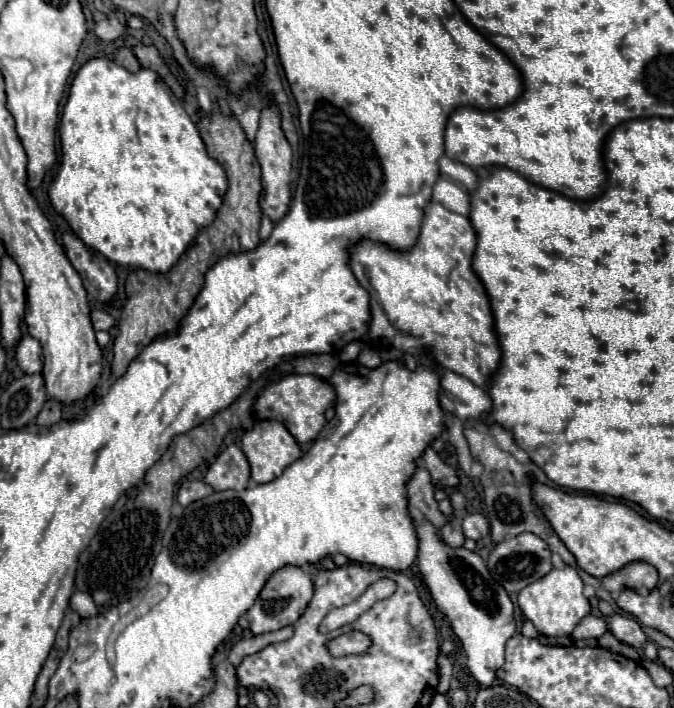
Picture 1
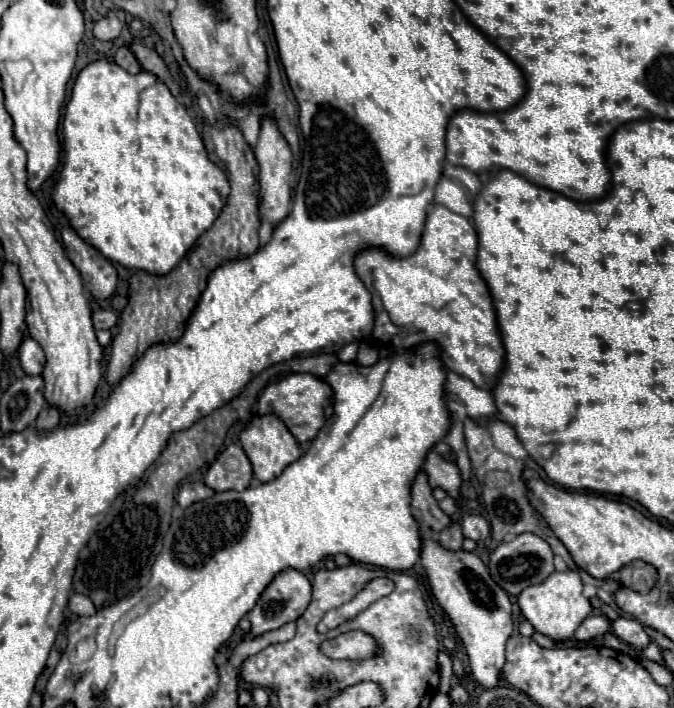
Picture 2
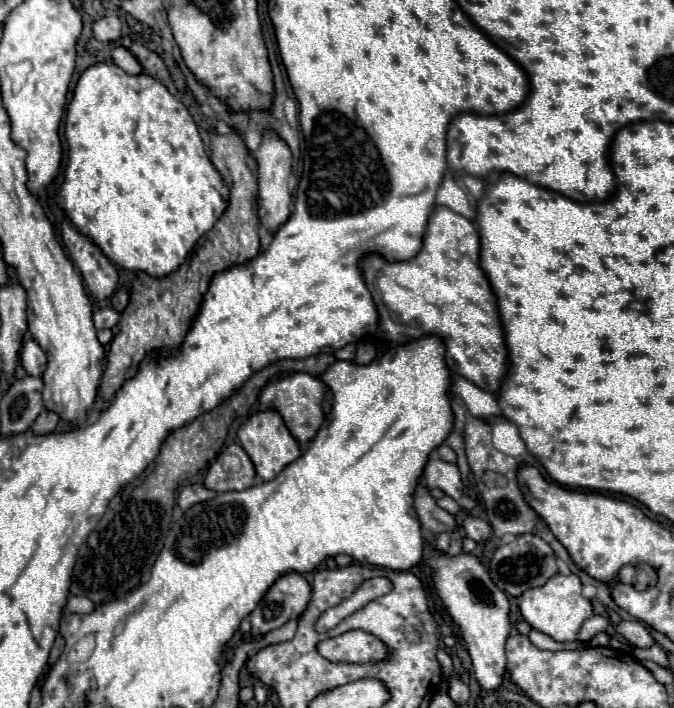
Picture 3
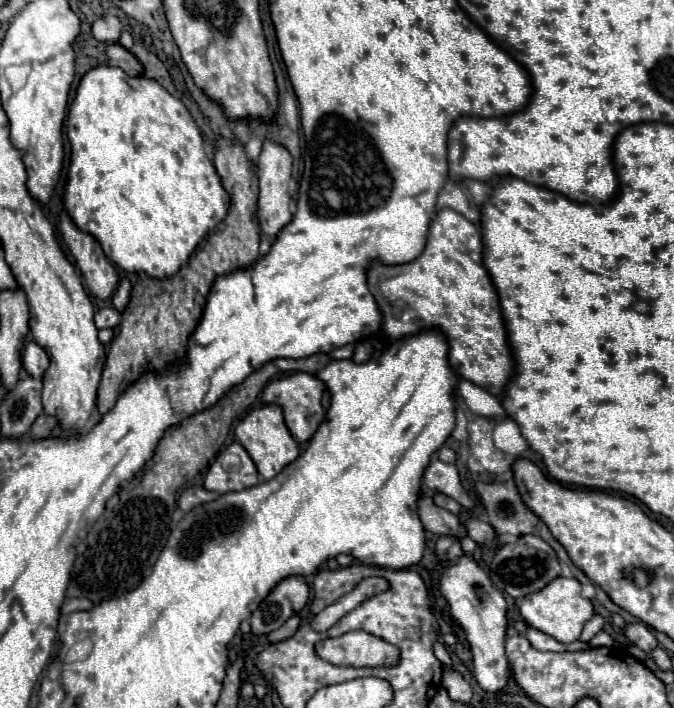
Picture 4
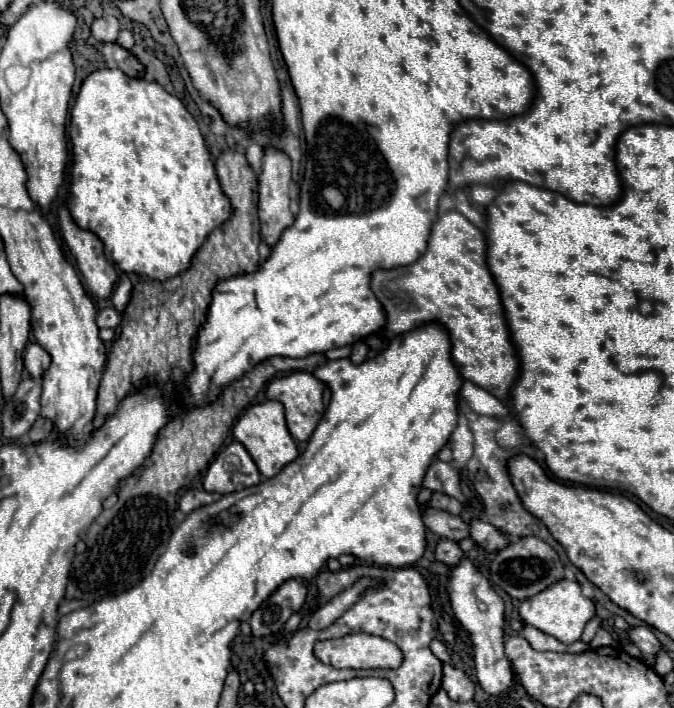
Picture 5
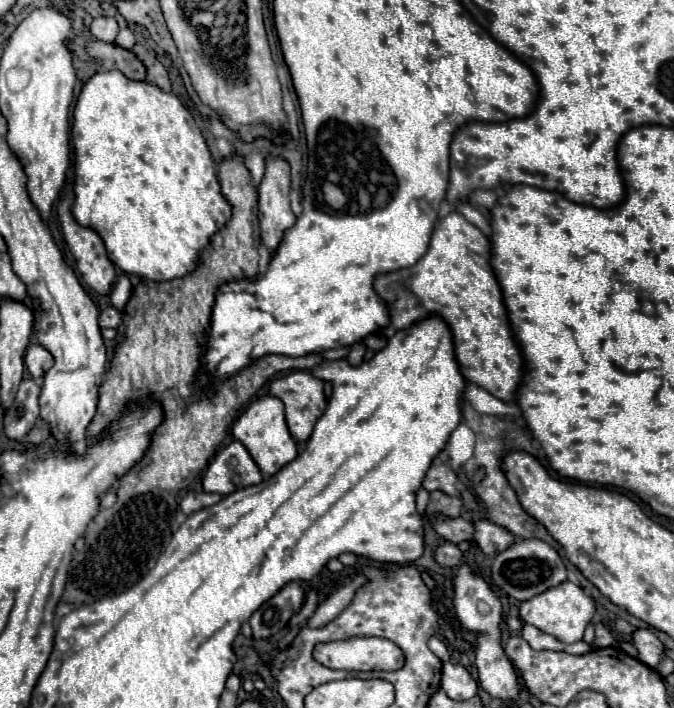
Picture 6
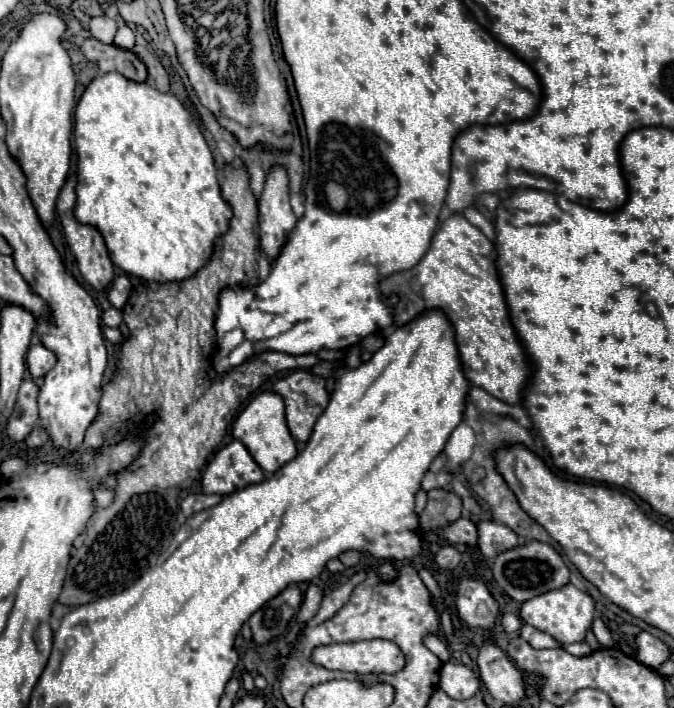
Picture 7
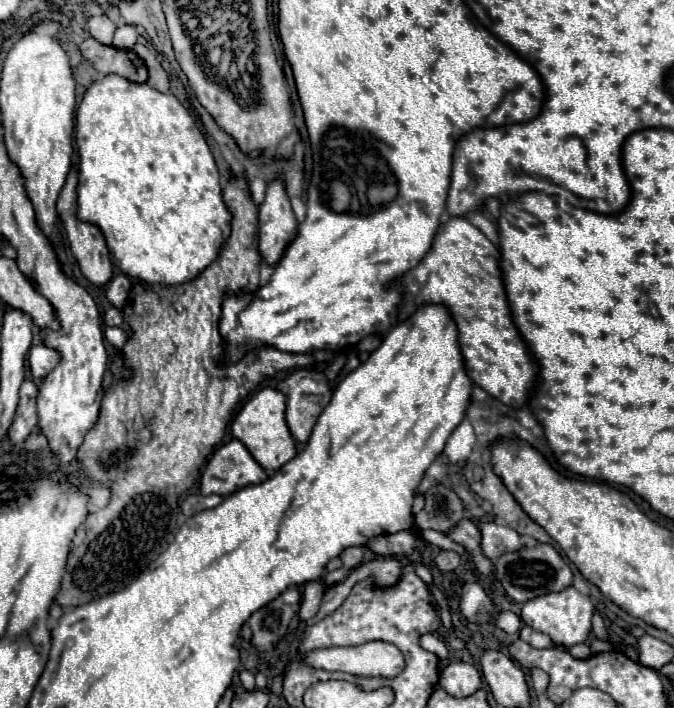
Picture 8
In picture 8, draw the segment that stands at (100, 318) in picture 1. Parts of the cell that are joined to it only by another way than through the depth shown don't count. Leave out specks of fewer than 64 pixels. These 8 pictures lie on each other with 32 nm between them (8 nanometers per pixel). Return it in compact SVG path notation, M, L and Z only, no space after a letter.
M114 306L108 308L106 314L104 314L104 322L106 322L106 326L122 326L122 322L124 322L122 312L118 308L114 308Z

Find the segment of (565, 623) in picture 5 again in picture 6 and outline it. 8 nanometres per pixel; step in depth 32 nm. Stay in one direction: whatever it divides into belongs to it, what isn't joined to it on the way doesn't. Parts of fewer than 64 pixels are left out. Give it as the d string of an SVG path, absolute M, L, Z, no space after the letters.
M564 582L558 588L550 588L548 592L542 592L540 596L534 596L532 600L522 602L520 618L526 624L532 624L538 630L558 638L560 642L572 644L572 642L578 642L584 638L584 630L594 618L594 600L590 596L586 596L584 590L578 588L576 584Z

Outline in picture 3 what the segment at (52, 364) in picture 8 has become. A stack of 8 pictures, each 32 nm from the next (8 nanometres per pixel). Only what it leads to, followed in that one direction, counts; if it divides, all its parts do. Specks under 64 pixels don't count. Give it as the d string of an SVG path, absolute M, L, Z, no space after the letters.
M34 340L24 342L22 352L20 352L20 362L30 376L42 376L46 364L48 364L44 350Z

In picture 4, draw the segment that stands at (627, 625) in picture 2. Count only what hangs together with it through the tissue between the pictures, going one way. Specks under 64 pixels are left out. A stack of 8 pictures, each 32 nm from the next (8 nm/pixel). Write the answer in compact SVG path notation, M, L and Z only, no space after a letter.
M628 624L624 628L624 634L628 636L628 640L632 644L642 648L644 652L652 652L654 648L658 648L658 640L654 638L652 630L648 626L644 626L644 624Z

